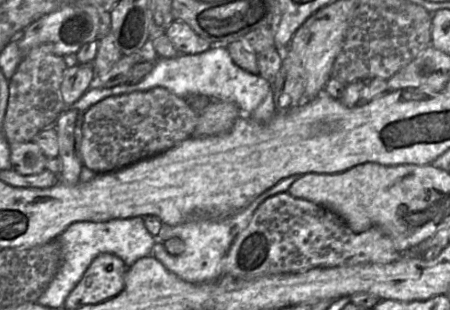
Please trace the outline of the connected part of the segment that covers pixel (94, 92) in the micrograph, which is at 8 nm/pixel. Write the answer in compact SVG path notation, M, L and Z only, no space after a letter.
M213 46L199 54L179 53L174 58L158 59L154 68L135 84L125 83L111 88L92 86L68 108L83 113L92 105L110 96L162 87L184 100L193 99L195 96L205 96L212 100L233 102L242 113L248 114L254 120L270 121L277 114L274 107L273 86L261 76L249 73L237 66L226 47Z

